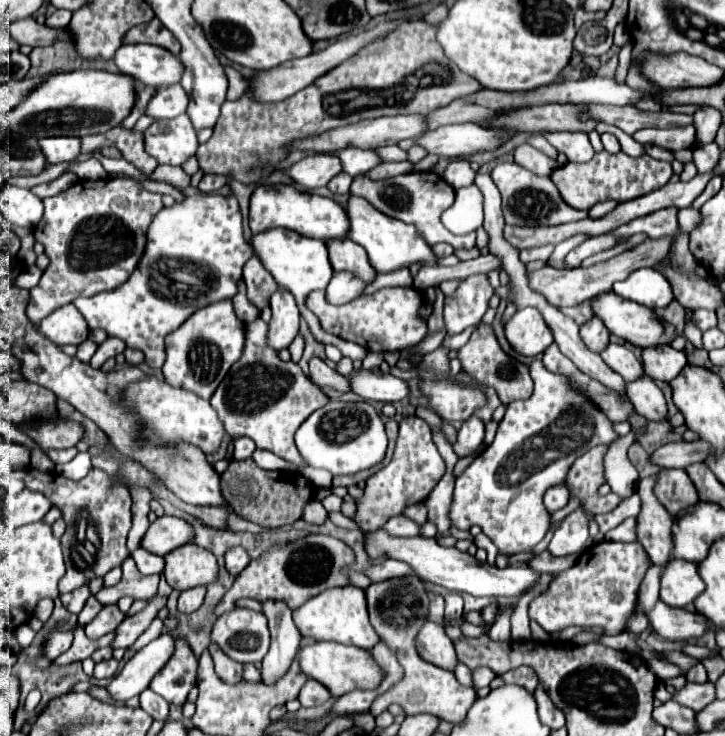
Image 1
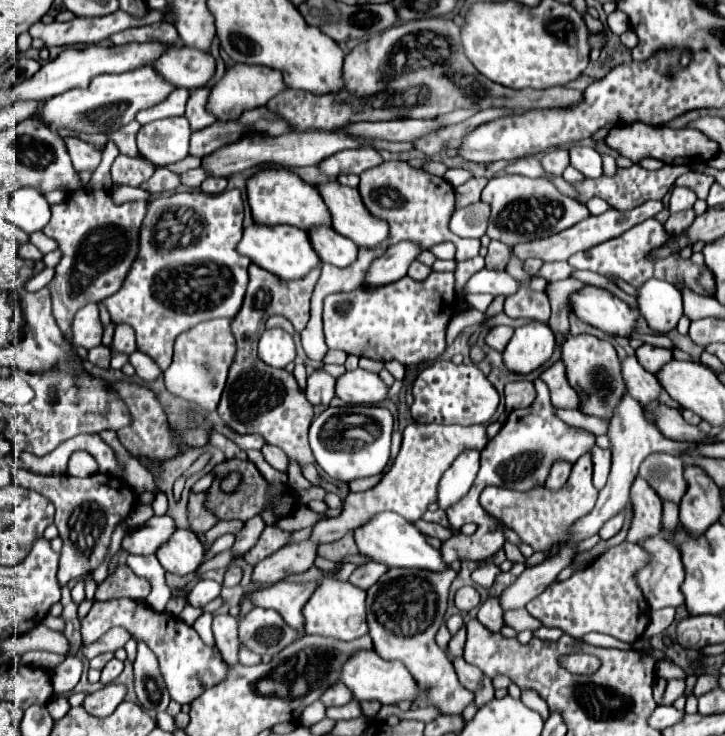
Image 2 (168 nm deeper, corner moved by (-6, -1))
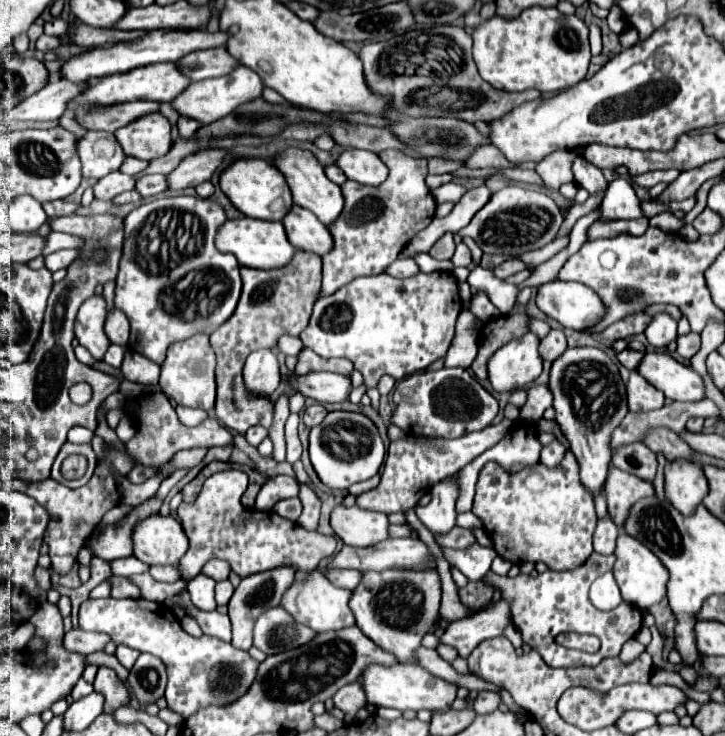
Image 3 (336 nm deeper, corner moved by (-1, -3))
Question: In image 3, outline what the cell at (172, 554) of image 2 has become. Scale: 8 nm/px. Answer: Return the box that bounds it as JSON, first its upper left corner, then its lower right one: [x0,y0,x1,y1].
[133,515,189,565]

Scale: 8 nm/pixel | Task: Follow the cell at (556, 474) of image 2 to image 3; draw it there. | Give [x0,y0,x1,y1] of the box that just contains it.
[541,441,567,469]

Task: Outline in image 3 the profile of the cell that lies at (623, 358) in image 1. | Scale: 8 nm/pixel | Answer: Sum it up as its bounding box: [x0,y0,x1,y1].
[627,371,665,411]

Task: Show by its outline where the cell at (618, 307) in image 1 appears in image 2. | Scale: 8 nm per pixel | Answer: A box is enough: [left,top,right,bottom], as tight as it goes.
[570,285,640,337]

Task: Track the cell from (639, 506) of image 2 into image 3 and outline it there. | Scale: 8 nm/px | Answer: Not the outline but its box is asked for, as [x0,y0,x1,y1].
[605,467,653,529]

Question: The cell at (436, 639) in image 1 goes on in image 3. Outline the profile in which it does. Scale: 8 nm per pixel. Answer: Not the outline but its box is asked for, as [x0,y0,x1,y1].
[473,691,501,713]

